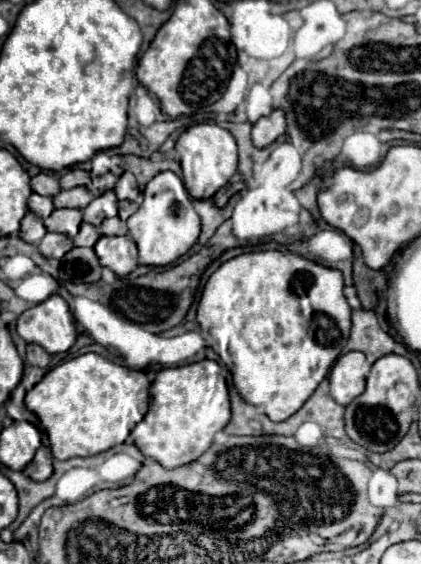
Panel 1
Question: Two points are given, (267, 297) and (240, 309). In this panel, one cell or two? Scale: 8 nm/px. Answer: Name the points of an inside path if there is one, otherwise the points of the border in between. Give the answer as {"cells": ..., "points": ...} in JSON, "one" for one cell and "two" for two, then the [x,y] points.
{"cells":"one","points":[[245,309]]}

